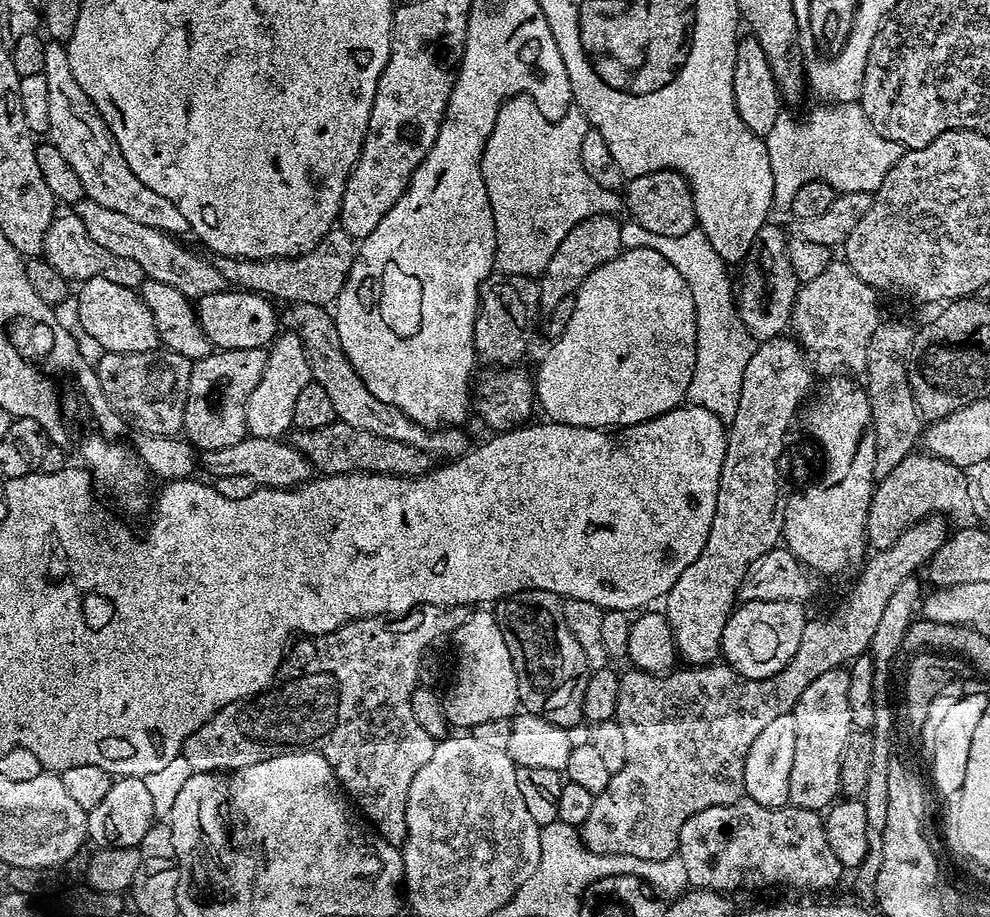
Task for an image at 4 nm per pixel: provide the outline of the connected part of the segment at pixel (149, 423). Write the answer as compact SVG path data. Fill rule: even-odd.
M153 350L151 352L104 352L101 360L94 364L96 377L100 383L100 390L106 394L110 406L124 420L125 425L132 424L141 433L149 436L174 436L181 435L184 426L184 411L186 410L186 398L190 386L190 374L193 361L188 360L182 354L167 350Z

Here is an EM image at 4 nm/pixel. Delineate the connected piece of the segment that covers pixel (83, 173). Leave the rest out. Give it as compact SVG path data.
M48 42L45 54L44 77L50 97L50 126L47 135L50 143L62 150L66 162L74 166L84 187L85 197L98 202L98 206L106 206L106 210L118 210L118 214L126 214L126 218L142 222L142 226L150 226L167 234L187 233L189 226L178 206L174 206L174 202L166 202L162 194L154 194L154 190L145 186L134 175L134 170L126 166L126 158L122 158L122 150L112 137L102 114L98 114L98 110L90 102L86 90L78 86L74 70L70 70L67 47L60 42Z

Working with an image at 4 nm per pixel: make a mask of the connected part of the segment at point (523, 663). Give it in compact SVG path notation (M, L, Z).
M535 590L516 592L507 597L499 608L498 619L505 633L511 637L512 661L516 663L516 675L520 677L520 704L523 711L546 718L559 728L575 729L575 724L584 720L584 699L590 665L586 654L582 654L582 646L578 646L578 638L574 638L574 634L570 634L570 626L566 626L561 597L552 592Z

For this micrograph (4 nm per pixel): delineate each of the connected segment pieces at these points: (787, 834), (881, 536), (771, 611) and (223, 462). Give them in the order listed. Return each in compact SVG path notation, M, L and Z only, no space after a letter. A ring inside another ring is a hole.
M741 798L732 804L710 806L690 818L680 831L678 856L688 867L693 889L733 894L747 888L809 888L812 892L824 892L832 888L845 875L846 869L838 862L834 850L830 850L830 838L824 829L826 820L820 812L805 808L767 808L758 802Z
M920 455L902 458L902 462L898 462L898 466L894 466L894 470L890 470L890 474L883 476L873 487L866 520L868 542L873 549L894 546L898 538L902 538L902 534L919 520L927 520L937 514L943 514L953 521L964 520L971 514L974 492L968 489L969 473L937 456Z
M749 600L732 613L724 631L722 656L736 672L746 678L761 680L777 676L796 656L804 637L805 605L798 600L762 602Z
M250 435L242 442L234 442L234 446L222 446L222 450L201 451L198 464L209 472L209 477L230 478L233 474L242 474L242 478L254 478L262 488L299 488L314 476L312 463L297 450L295 443Z

